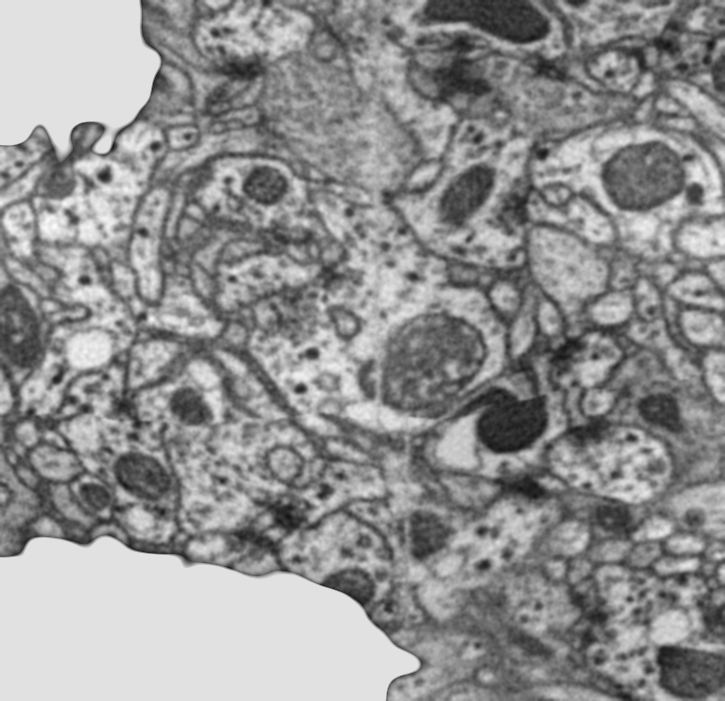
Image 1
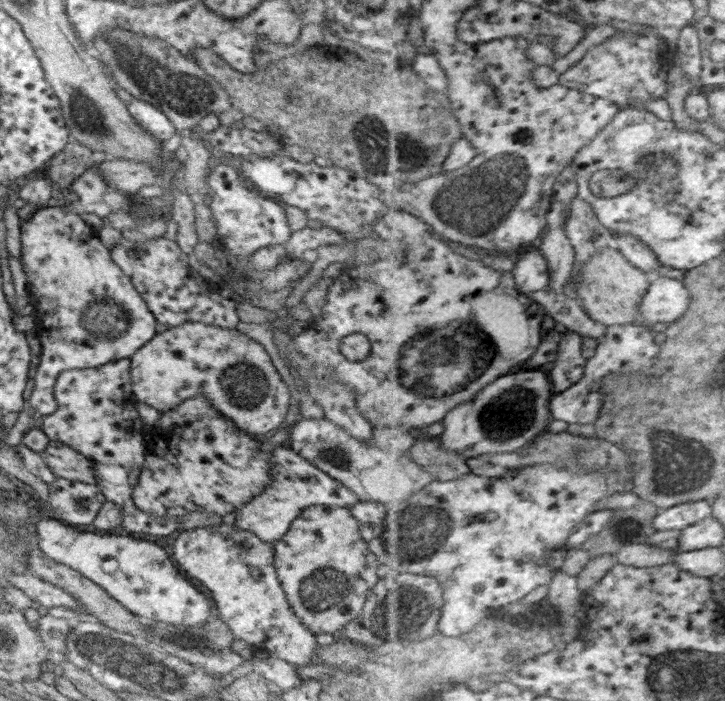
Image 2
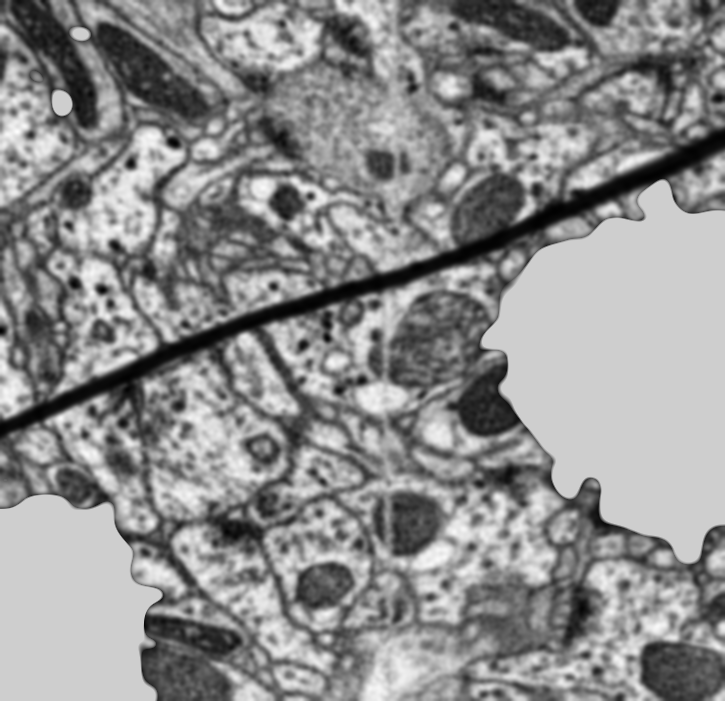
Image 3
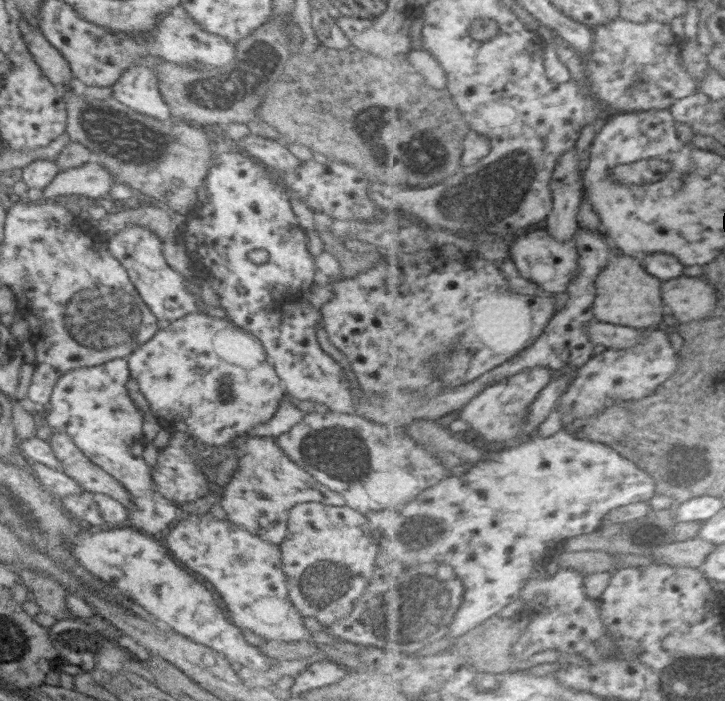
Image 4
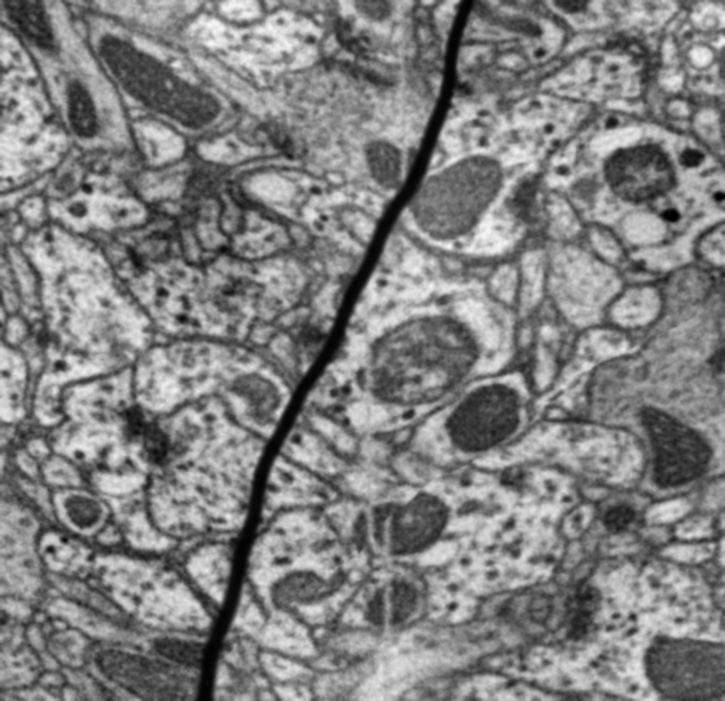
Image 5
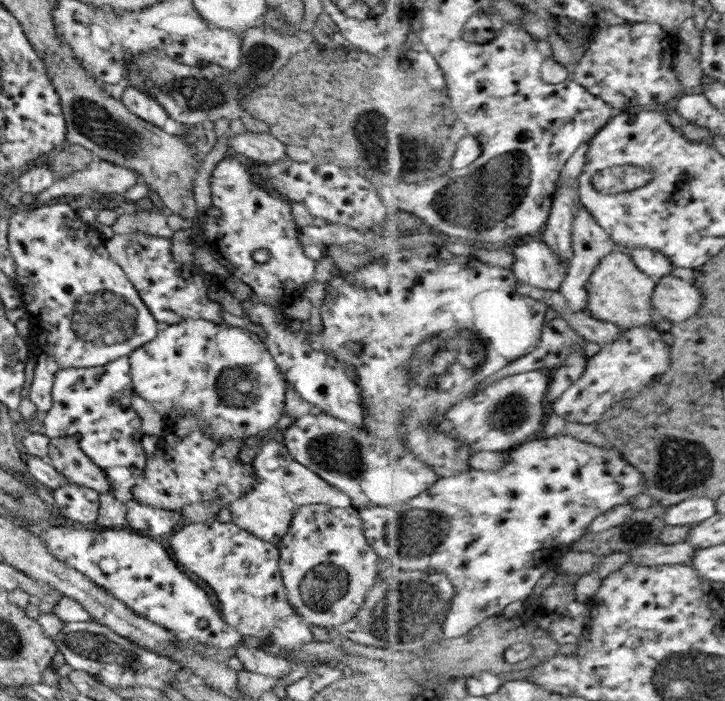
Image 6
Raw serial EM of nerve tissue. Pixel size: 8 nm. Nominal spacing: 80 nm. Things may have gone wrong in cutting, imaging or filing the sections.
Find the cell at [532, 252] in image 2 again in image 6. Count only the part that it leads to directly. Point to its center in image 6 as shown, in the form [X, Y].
[536, 265]

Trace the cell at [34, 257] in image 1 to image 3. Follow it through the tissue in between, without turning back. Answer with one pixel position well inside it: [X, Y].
[39, 225]

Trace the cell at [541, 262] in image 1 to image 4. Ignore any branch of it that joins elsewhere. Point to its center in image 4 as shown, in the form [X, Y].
[629, 297]

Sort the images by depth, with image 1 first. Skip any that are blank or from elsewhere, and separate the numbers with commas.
1, 3, 5, 2, 6, 4

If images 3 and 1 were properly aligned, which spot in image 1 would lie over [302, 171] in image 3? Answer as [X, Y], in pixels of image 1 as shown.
[282, 157]

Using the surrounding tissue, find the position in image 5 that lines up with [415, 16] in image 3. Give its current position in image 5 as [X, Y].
[422, 23]

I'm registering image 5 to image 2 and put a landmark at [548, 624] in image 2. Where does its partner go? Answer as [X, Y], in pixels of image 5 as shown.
[548, 614]

